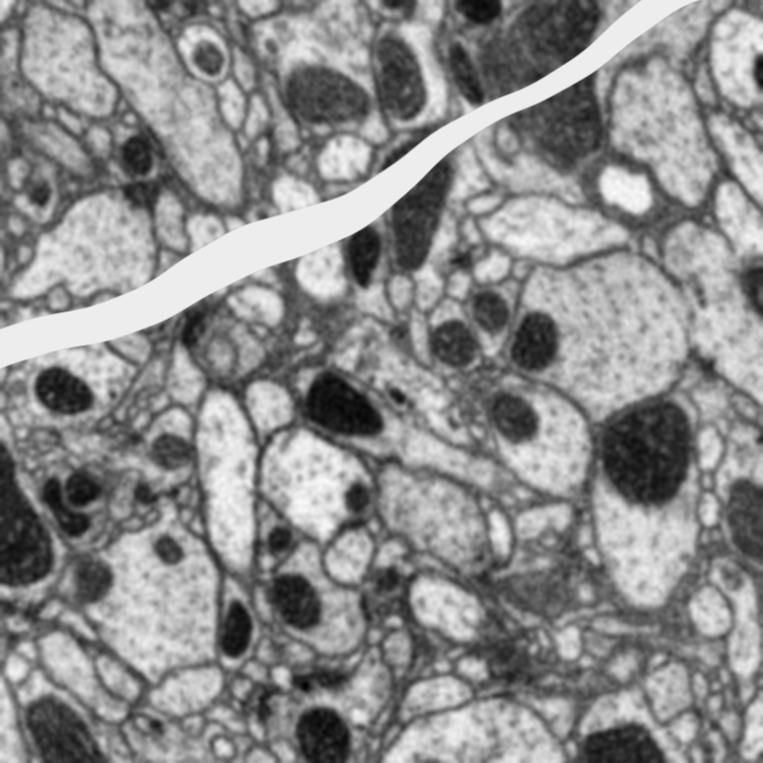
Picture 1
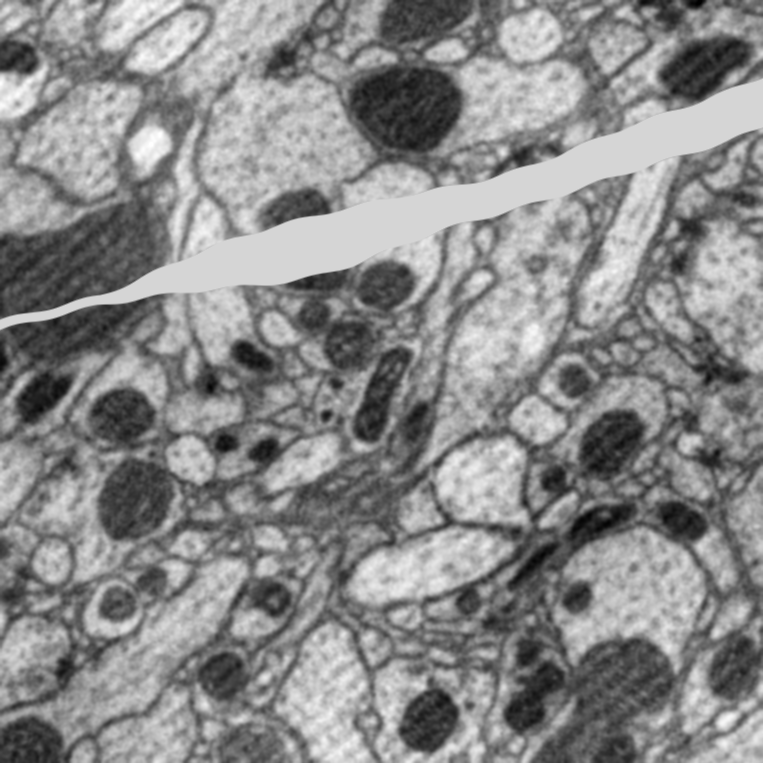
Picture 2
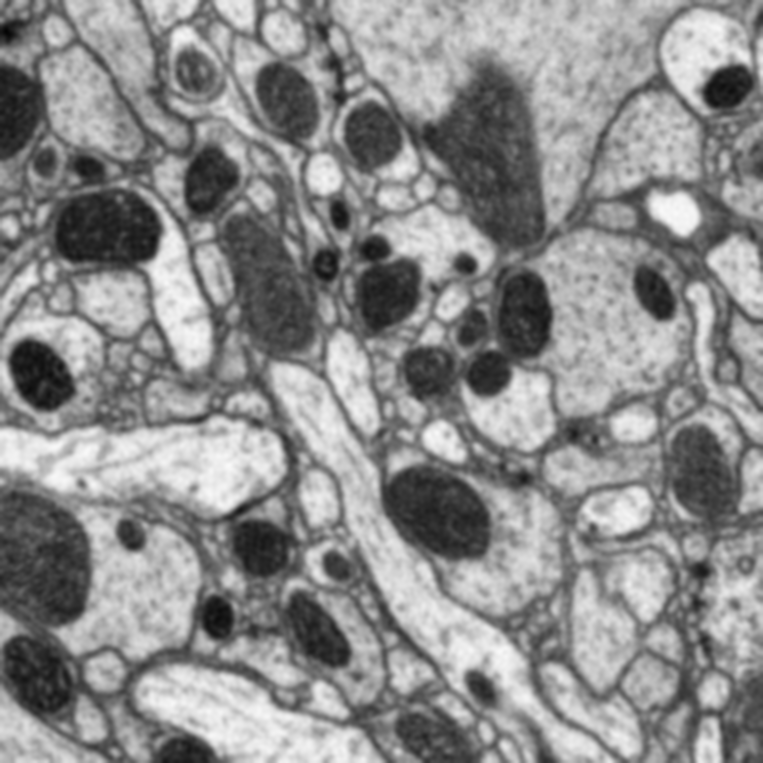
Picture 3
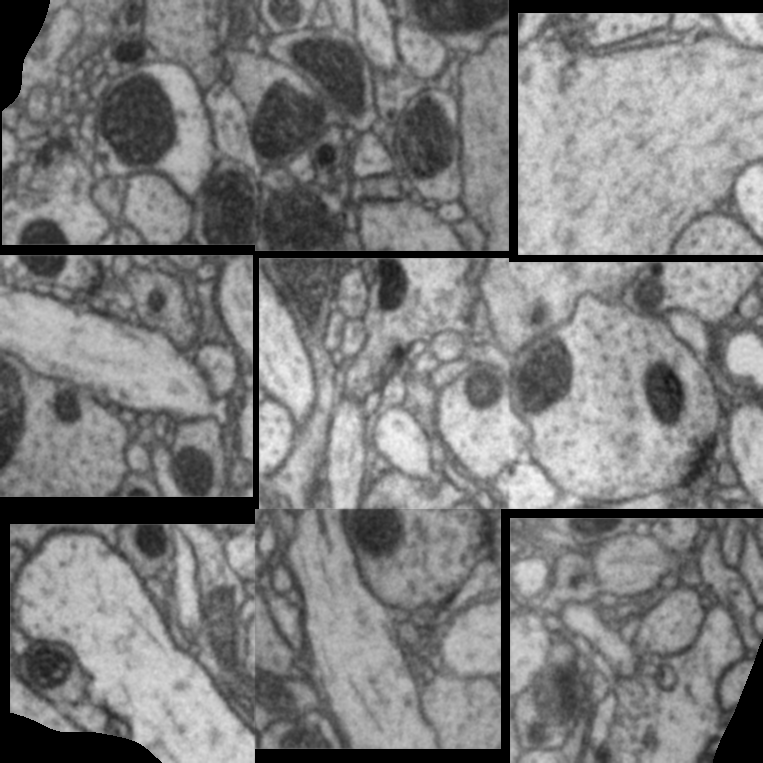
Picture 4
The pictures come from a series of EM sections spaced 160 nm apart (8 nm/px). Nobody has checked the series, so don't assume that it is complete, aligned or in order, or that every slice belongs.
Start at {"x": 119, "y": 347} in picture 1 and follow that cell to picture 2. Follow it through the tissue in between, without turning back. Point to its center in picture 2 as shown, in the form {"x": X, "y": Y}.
{"x": 376, "y": 648}

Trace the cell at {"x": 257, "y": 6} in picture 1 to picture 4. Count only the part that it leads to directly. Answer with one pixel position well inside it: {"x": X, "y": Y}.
{"x": 424, "y": 55}

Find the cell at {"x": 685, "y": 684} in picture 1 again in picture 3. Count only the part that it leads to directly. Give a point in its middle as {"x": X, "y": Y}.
{"x": 651, "y": 682}

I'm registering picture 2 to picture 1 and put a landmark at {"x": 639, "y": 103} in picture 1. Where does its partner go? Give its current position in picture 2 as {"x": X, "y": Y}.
{"x": 54, "y": 171}

